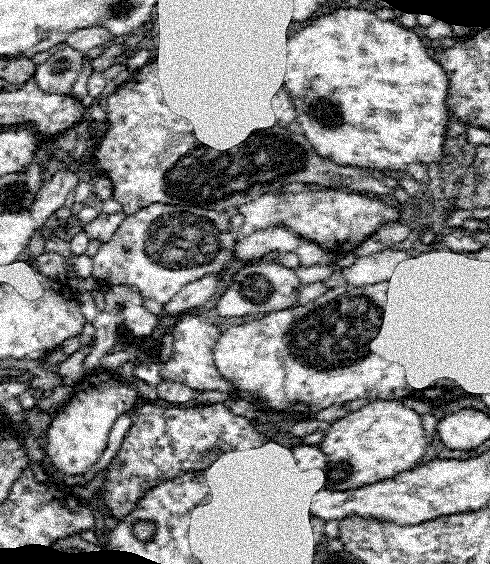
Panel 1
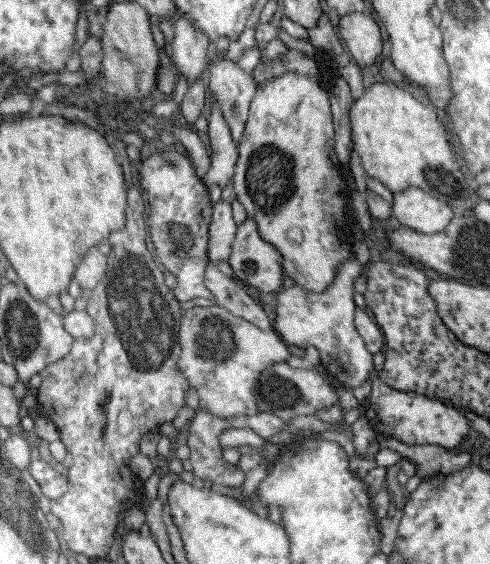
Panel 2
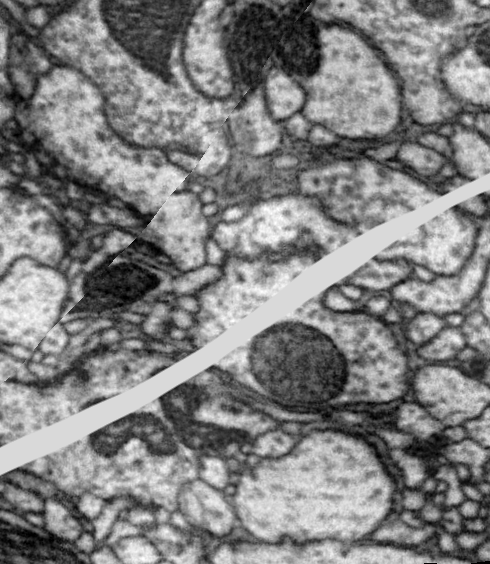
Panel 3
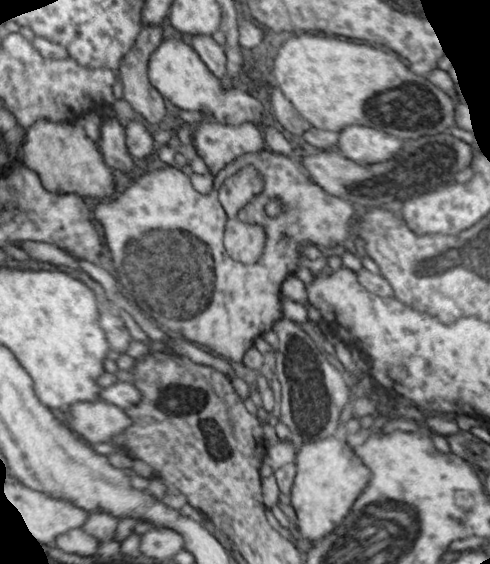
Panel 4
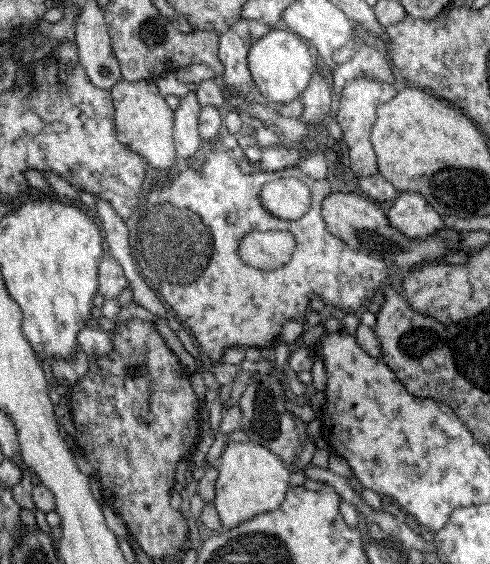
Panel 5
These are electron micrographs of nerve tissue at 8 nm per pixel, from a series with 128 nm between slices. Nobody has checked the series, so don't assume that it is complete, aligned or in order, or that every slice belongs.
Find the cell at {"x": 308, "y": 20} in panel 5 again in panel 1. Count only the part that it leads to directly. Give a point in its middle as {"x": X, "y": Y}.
{"x": 465, "y": 430}

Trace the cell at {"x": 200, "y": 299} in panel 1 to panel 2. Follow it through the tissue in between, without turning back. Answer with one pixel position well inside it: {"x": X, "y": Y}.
{"x": 232, "y": 298}

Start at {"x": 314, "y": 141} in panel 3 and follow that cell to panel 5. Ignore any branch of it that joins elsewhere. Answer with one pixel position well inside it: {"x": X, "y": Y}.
{"x": 360, "y": 98}

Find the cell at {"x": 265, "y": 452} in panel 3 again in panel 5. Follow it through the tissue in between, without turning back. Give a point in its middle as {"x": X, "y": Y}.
{"x": 112, "y": 282}

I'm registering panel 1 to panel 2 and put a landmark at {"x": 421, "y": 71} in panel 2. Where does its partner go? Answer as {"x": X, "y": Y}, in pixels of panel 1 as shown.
{"x": 441, "y": 484}

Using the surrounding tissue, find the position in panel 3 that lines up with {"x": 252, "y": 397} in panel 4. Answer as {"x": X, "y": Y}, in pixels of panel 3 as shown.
{"x": 133, "y": 341}

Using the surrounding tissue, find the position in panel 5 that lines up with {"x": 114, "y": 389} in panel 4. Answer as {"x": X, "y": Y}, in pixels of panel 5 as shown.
{"x": 81, "y": 329}

